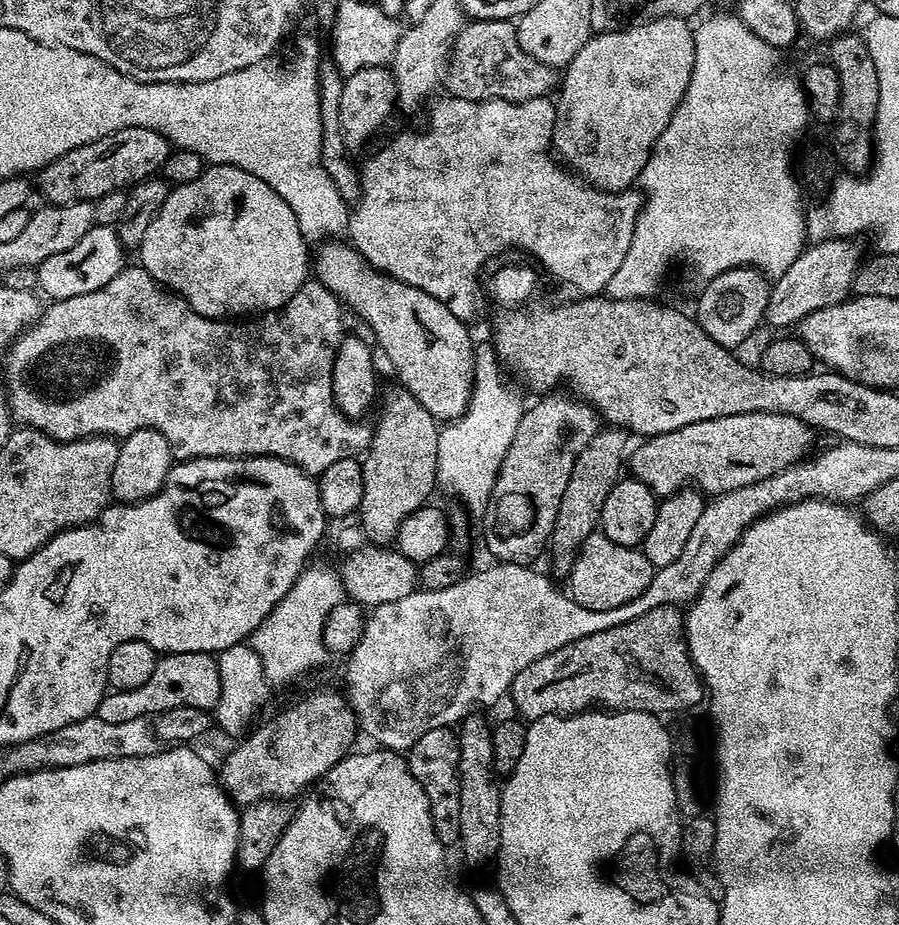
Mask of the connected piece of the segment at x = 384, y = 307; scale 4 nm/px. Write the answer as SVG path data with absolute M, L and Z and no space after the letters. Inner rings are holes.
M324 242L314 252L314 276L321 284L329 288L349 309L360 315L359 319L370 326L376 335L375 343L380 344L386 359L392 363L396 371L399 387L406 389L437 422L456 420L466 410L472 393L472 378L474 374L474 362L476 361L476 350L474 339L468 333L469 325L463 320L454 318L450 314L448 305L438 302L436 298L430 298L424 290L418 290L406 282L396 280L380 272L377 268L365 260L361 252L357 252L351 243L336 244L340 242Z

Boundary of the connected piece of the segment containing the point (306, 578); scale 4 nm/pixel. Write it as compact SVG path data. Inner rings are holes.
M305 567L300 577L294 582L294 586L290 586L286 598L282 598L282 602L278 602L278 606L274 606L274 610L265 618L262 626L258 626L258 630L250 637L253 650L258 654L258 658L262 658L262 666L266 670L269 685L288 684L291 680L298 679L303 672L318 667L326 659L322 638L322 630L326 626L326 614L330 614L330 610L334 610L334 606L345 603L346 593L344 583L340 581L339 571L332 569L331 572L328 568L312 567Z

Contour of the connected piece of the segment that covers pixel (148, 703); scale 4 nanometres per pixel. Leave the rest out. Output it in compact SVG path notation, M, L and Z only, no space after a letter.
M169 652L161 655L146 686L138 686L138 690L109 691L96 708L95 716L102 718L102 722L130 722L134 718L152 718L175 707L215 709L222 690L222 678L216 662L217 657L210 652Z

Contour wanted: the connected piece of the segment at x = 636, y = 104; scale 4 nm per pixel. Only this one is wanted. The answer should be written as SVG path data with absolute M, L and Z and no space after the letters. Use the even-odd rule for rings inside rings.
M663 16L657 20L645 20L643 22L632 22L617 32L598 32L588 37L588 40L574 54L574 58L568 63L567 68L563 69L562 79L558 84L558 93L560 97L555 97L556 121L552 123L552 146L555 155L569 169L575 170L583 179L587 180L594 188L602 192L623 192L631 189L637 183L646 166L646 162L652 153L652 147L658 142L662 130L670 122L674 110L682 102L686 94L686 86L690 86L690 74L694 70L694 28L691 23L683 16Z

